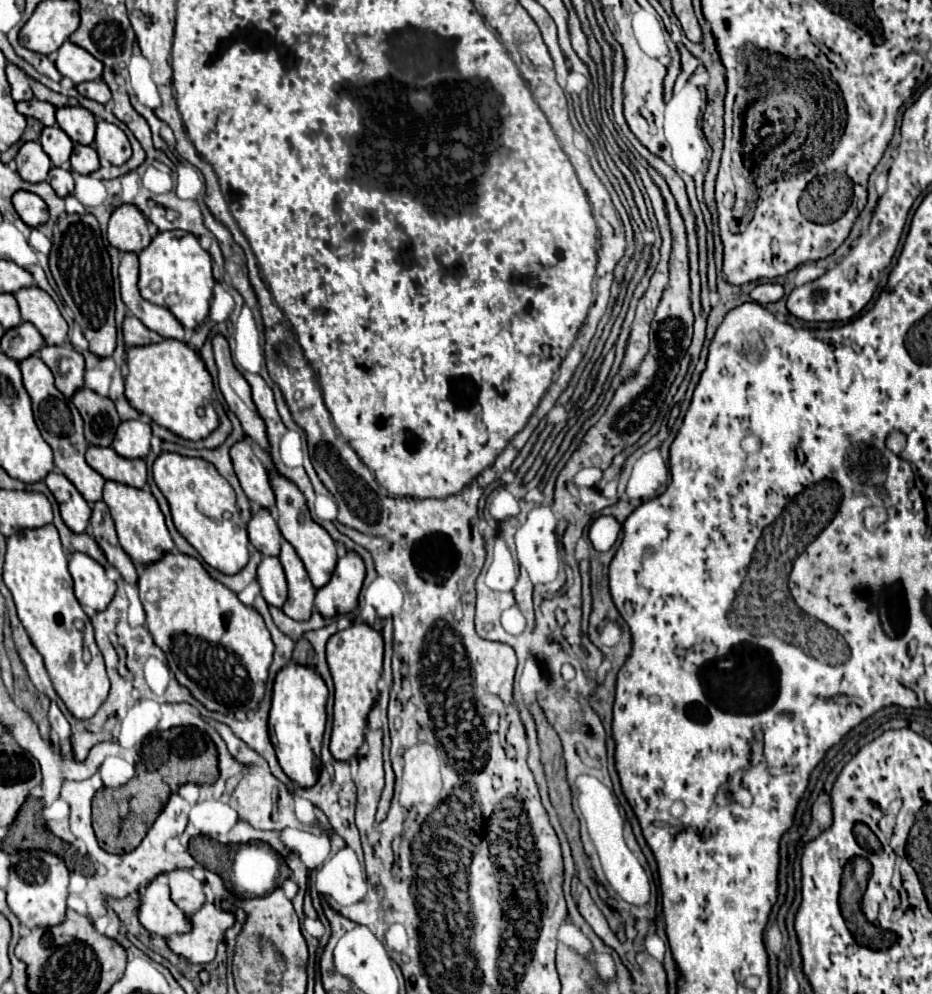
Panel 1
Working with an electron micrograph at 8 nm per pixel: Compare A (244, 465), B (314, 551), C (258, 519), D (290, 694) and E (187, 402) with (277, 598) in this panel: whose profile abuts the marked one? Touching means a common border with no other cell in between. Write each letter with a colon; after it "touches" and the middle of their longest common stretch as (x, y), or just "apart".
A: apart
B: apart
C: touches (270, 556)
D: apart
E: apart

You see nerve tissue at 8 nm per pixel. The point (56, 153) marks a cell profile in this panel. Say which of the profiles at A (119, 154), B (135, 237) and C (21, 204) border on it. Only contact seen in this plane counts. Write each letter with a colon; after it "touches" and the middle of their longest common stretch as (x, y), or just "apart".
A: apart
B: apart
C: apart

